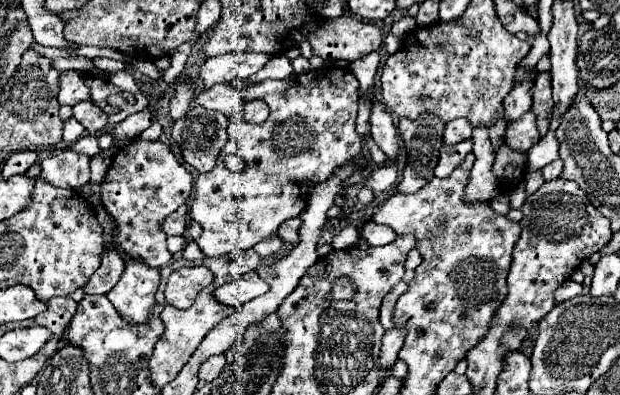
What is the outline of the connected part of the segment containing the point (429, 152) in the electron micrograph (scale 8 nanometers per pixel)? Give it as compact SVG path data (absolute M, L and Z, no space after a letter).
M435 116L415 118L415 122L411 122L409 118L399 120L399 132L405 142L405 152L407 152L407 166L403 172L403 182L399 184L399 190L403 194L417 192L419 186L427 184L433 178L433 168L437 166L437 160L439 160L439 148L443 146L443 130L445 130L445 122Z

